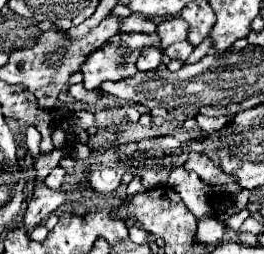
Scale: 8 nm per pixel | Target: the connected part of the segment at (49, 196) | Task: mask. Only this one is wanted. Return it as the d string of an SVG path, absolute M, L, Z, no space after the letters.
M45 185L35 187L35 193L29 201L27 213L25 213L25 227L33 229L39 223L43 223L59 205L65 203L65 193L63 191L51 191Z

